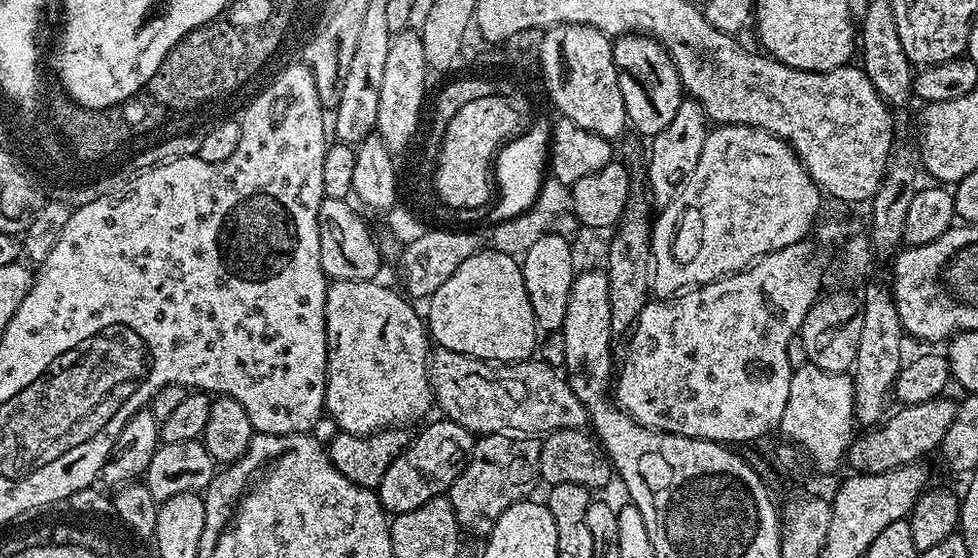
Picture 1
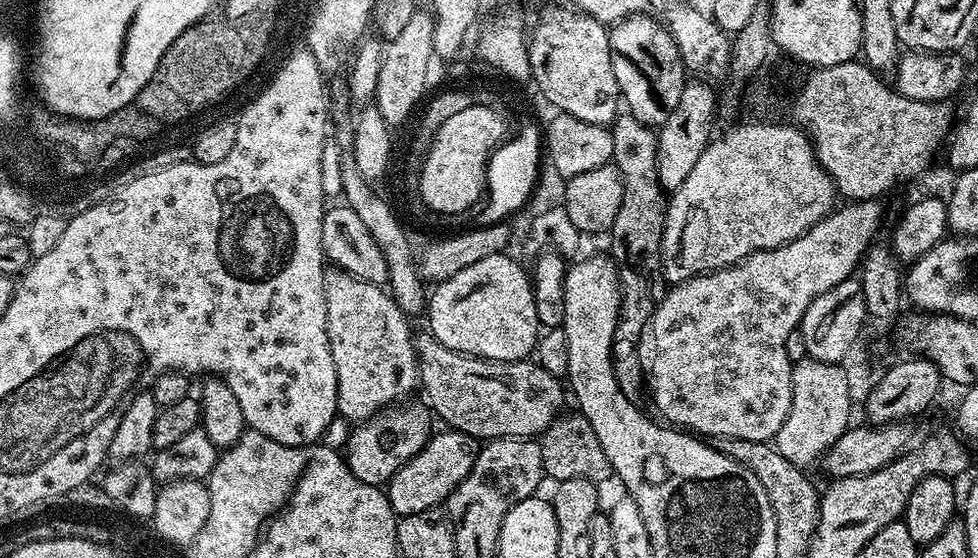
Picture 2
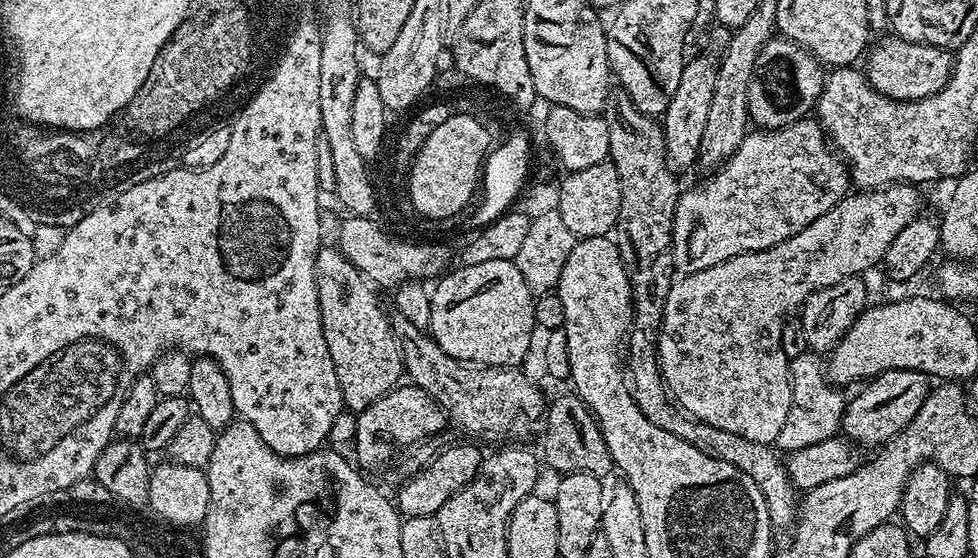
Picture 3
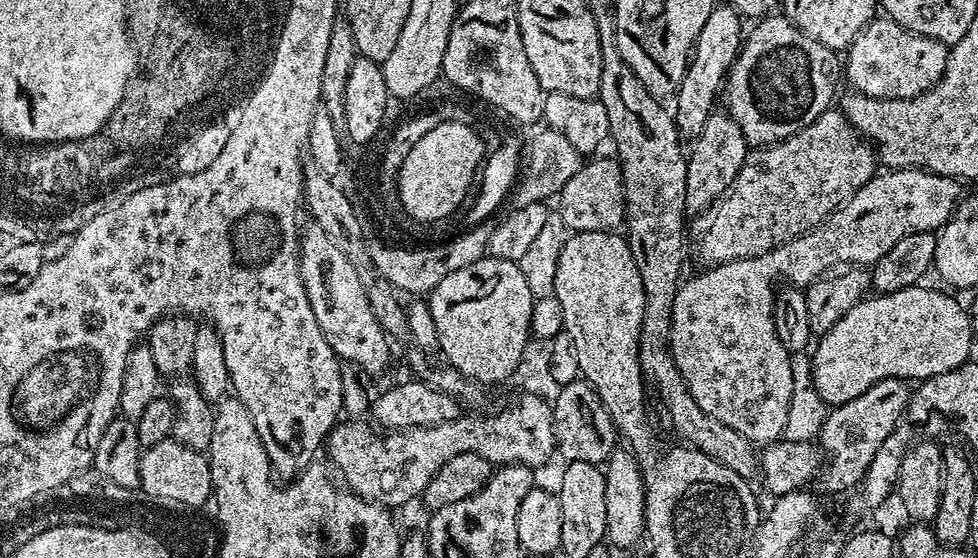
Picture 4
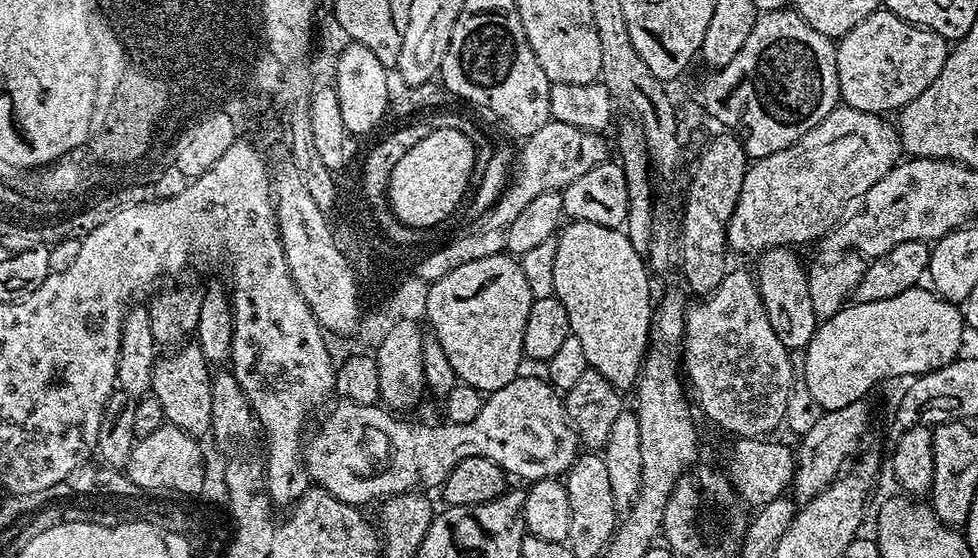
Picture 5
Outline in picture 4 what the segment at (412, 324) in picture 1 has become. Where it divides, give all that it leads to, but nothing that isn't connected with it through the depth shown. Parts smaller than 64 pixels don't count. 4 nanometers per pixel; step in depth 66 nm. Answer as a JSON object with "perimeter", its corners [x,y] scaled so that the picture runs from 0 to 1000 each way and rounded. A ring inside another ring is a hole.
{"perimeter":[[[322,398],[316,400],[316,409],[314,403],[307,425],[307,489],[309,505],[313,513],[313,534],[317,534],[317,556],[321,556],[321,570],[333,613],[337,613],[342,634],[349,647],[363,654],[369,668],[387,672],[397,652],[399,609],[382,570],[378,541],[375,539],[375,523],[370,505],[366,505],[366,489],[362,486],[362,477],[358,477],[358,462],[354,462],[354,455],[350,455],[350,448],[346,448],[346,441],[342,441],[342,434],[337,434],[333,419],[329,419],[329,412]]]}

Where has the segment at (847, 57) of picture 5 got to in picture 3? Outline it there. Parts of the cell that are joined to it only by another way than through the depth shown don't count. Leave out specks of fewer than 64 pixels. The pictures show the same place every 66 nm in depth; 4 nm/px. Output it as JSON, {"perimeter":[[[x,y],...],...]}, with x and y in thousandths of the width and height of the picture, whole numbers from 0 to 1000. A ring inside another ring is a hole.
{"perimeter":[[[915,61],[905,63],[885,93],[885,134],[890,154],[915,179],[942,179],[959,168],[973,131],[975,100],[970,88],[924,72]]]}

